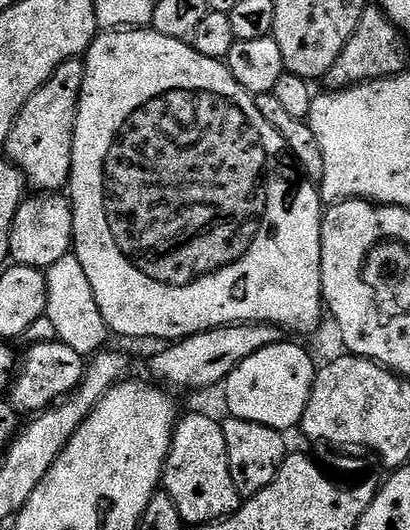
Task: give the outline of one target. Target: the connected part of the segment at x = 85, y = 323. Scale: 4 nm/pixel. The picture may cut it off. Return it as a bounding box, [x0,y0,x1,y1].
[45,255,108,358]

